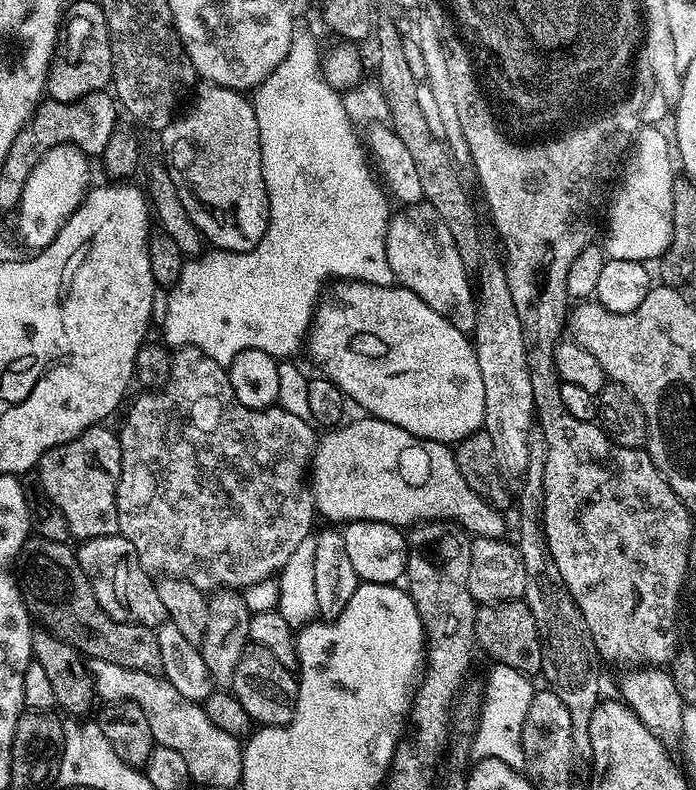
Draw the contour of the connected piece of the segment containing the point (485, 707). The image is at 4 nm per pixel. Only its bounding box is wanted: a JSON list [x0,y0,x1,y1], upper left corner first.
[470,663,533,770]

